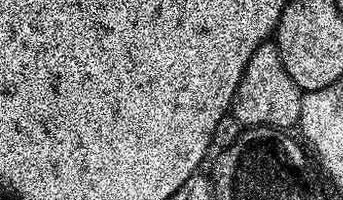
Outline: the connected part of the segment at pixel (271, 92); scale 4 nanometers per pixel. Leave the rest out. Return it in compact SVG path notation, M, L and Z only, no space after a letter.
M265 43L250 55L246 71L236 88L231 113L242 127L261 125L267 129L288 131L299 122L302 111L302 90L290 79L286 67L282 67L282 55L274 43Z

